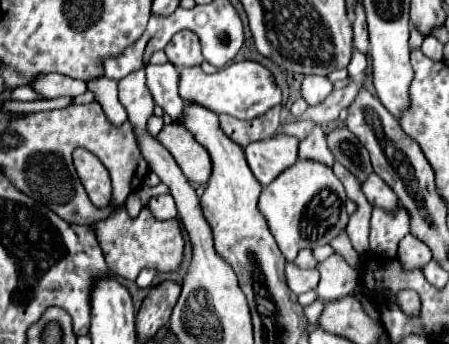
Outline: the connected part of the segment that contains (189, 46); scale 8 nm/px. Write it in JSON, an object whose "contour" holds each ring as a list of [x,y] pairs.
{"contour":[[[180,30],[172,36],[168,46],[164,48],[168,60],[180,70],[186,66],[196,66],[202,64],[202,54],[200,54],[200,40],[196,40],[196,34],[190,30]]]}

